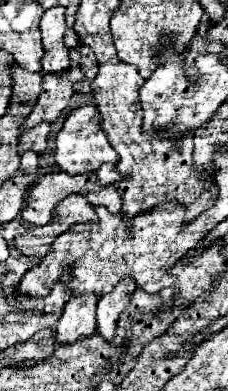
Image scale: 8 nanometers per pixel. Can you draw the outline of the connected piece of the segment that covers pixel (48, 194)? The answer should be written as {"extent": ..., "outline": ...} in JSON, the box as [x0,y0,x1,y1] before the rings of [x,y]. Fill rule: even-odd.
{"extent":[21,172,101,226],"outline":[[[65,172],[57,174],[45,174],[29,188],[25,208],[21,212],[23,220],[35,226],[49,224],[53,220],[57,204],[69,196],[69,194],[89,194],[89,192],[99,192],[101,188],[95,184],[95,176],[69,176]]]}

